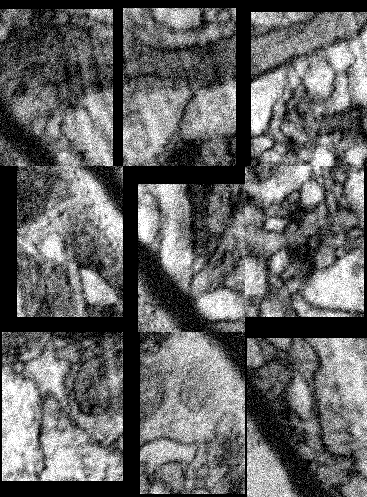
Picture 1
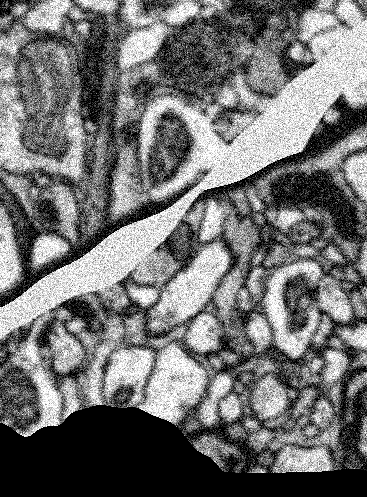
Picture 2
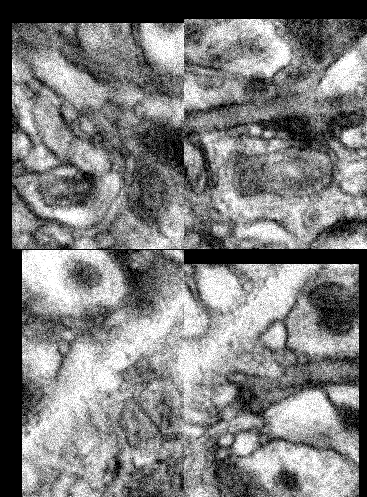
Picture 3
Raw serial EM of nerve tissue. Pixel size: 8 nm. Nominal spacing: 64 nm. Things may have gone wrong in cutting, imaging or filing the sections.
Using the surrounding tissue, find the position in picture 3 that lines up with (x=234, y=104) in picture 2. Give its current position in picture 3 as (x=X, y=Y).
(x=122, y=466)

